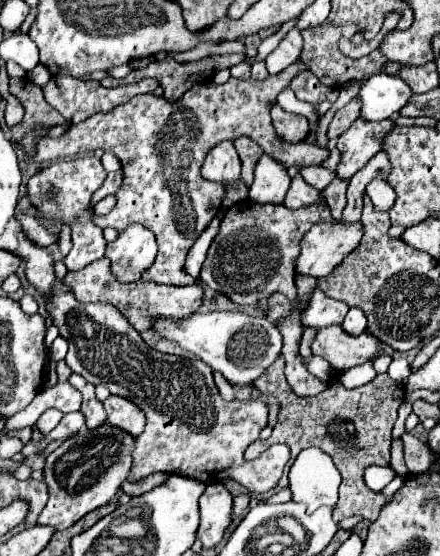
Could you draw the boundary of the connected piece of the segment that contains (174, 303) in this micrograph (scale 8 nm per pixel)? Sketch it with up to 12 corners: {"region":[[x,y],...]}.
{"region":[[108,258],[68,272],[80,302],[114,304],[138,332],[188,318],[200,284],[122,284]]}

